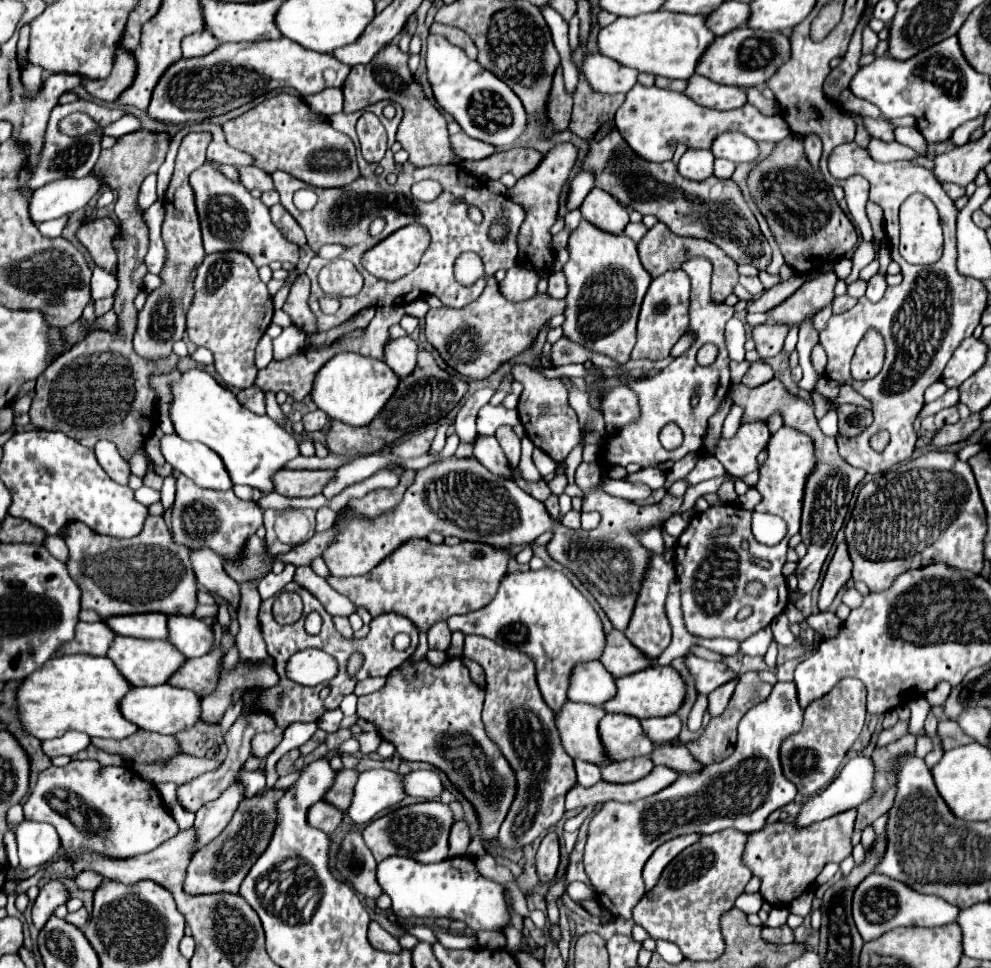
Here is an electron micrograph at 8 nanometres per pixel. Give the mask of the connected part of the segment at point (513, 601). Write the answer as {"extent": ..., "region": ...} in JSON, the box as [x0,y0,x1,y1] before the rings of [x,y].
{"extent":[448,568,606,712],"region":[[[552,568],[506,572],[496,598],[486,608],[464,616],[452,616],[448,626],[452,632],[460,630],[464,636],[478,634],[496,640],[500,646],[528,654],[536,664],[536,678],[544,702],[554,712],[568,700],[566,690],[572,666],[598,660],[606,640],[602,622],[592,604],[562,572]]]}

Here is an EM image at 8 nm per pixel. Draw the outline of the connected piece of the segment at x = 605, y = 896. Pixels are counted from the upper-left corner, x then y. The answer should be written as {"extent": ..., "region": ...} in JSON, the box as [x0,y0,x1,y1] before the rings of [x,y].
{"extent":[584,682,802,918],"region":[[[778,682],[768,700],[750,708],[740,720],[738,744],[732,756],[704,766],[702,772],[692,776],[680,776],[672,786],[654,796],[630,804],[606,802],[596,812],[588,828],[584,866],[594,890],[602,900],[610,900],[614,914],[632,918],[632,908],[644,896],[642,868],[660,844],[692,832],[714,834],[724,828],[756,832],[764,828],[774,810],[794,800],[796,786],[784,778],[778,752],[782,740],[800,730],[802,712],[796,684]]]}

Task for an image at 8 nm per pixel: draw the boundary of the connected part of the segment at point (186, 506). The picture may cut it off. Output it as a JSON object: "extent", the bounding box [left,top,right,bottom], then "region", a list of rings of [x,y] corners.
{"extent":[172,476,262,558],"region":[[[186,476],[176,478],[176,500],[172,506],[172,536],[176,544],[188,548],[210,548],[222,558],[238,558],[246,538],[262,526],[262,510],[256,502],[240,500],[232,490],[204,490]]]}

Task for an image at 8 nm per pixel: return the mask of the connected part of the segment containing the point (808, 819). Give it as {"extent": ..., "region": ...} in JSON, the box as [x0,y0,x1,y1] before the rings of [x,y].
{"extent":[794,756,874,828],"region":[[[856,756],[856,758],[846,762],[842,772],[832,780],[832,784],[828,788],[824,788],[822,792],[808,798],[808,802],[798,812],[794,824],[796,824],[796,828],[806,828],[806,826],[810,826],[814,822],[820,822],[820,820],[824,820],[828,816],[834,816],[834,814],[838,814],[842,810],[856,808],[864,800],[868,800],[872,792],[874,792],[874,762],[868,756]]]}

